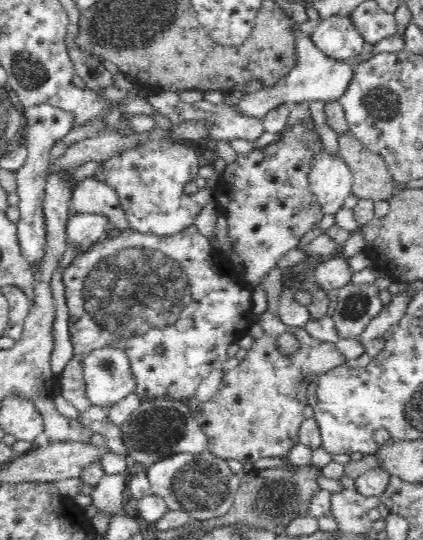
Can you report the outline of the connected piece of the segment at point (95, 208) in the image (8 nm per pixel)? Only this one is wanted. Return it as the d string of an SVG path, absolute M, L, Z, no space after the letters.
M90 176L77 181L71 201L78 214L106 215L121 232L130 228L116 190L103 179Z

